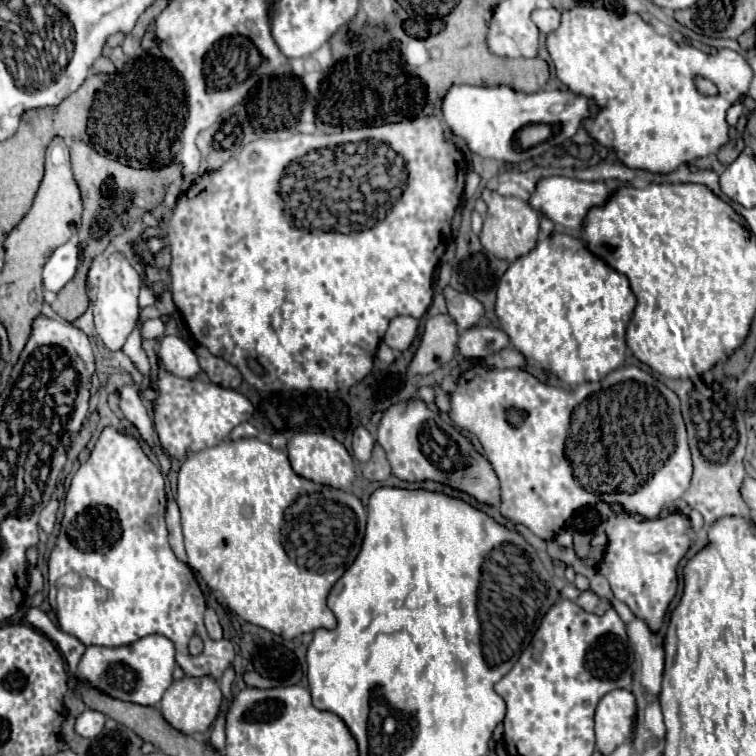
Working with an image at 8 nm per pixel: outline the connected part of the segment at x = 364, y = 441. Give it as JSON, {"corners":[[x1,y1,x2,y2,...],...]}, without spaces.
{"corners":[[358,427,354,431,354,437,352,437,354,459,360,461,360,463,366,463,372,455,372,447,374,447,374,437,364,427]]}

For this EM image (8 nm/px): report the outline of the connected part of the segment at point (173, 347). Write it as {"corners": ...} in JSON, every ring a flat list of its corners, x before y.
{"corners":[[168,335,162,339,158,357,164,363,164,367,170,373,174,373,176,377,194,379,200,373,196,353,192,351,192,347,184,339,180,339,176,335]]}

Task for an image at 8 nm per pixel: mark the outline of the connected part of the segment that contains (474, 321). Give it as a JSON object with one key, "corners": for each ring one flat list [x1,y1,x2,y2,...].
{"corners":[[448,289,446,303,448,303,448,313,458,323,460,331,466,331,466,329,478,325,478,321,484,317,482,303,474,297,470,297,470,293,458,293,454,289]]}

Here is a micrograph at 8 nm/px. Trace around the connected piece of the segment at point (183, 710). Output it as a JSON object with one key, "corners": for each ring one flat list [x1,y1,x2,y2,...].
{"corners":[[184,677,176,683,172,683,162,701,160,701,160,711,162,711,162,717,178,731,186,733,186,735,192,735,192,733,204,733,212,723,214,719,218,717,220,713,220,707,222,707,222,691,218,687,218,683,210,677]]}

